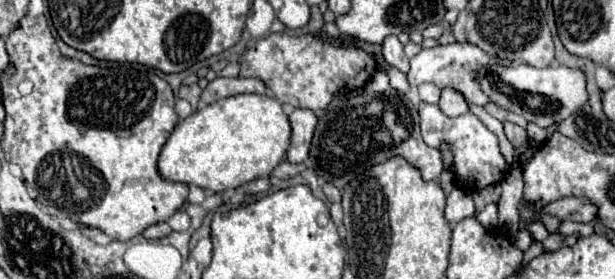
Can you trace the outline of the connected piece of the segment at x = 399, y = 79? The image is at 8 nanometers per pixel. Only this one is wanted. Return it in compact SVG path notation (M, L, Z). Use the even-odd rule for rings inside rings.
M388 68L386 74L388 74L388 78L390 78L390 86L392 86L394 90L398 90L398 92L402 92L402 94L406 94L406 92L410 90L410 84L408 84L406 74L402 74L402 72L396 70L396 68Z

